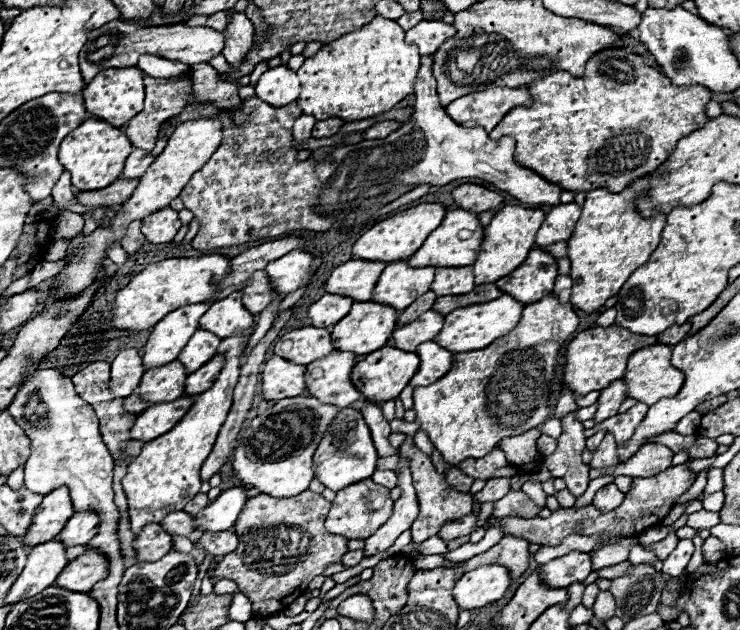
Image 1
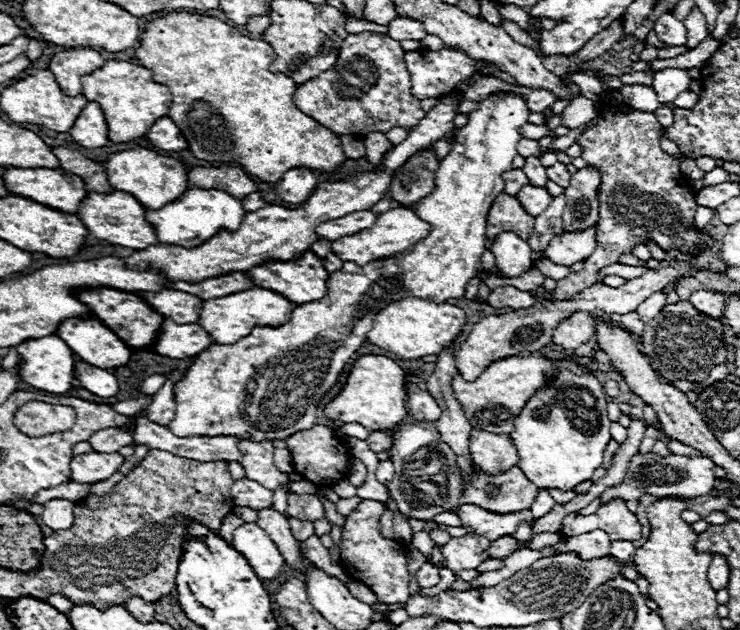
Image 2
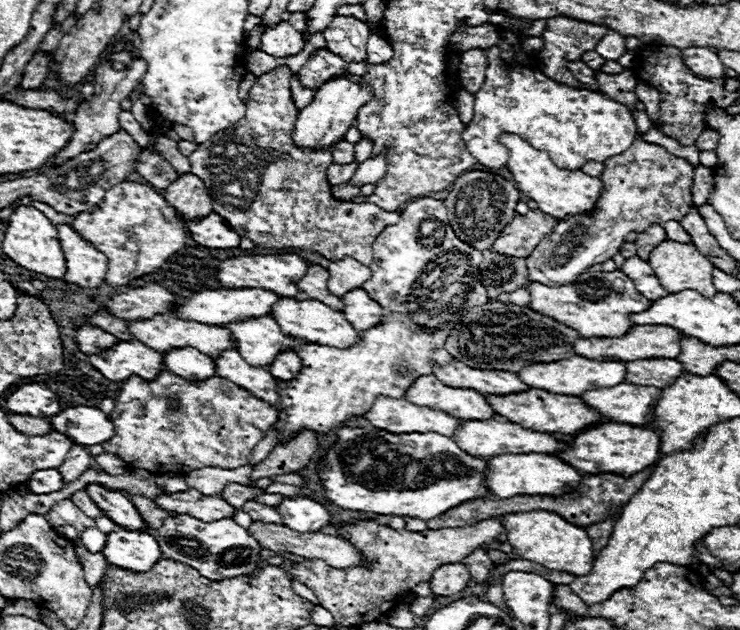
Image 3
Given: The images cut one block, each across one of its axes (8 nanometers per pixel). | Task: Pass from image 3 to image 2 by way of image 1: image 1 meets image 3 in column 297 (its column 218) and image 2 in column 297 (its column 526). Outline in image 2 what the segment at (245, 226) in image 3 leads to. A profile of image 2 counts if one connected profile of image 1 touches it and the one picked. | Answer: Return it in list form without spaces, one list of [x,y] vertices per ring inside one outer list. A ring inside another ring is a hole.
[[[294,168],[294,170],[288,170],[282,180],[274,186],[276,194],[284,200],[284,202],[290,202],[290,204],[298,204],[298,202],[304,202],[312,190],[316,188],[316,176],[312,170],[308,168]]]

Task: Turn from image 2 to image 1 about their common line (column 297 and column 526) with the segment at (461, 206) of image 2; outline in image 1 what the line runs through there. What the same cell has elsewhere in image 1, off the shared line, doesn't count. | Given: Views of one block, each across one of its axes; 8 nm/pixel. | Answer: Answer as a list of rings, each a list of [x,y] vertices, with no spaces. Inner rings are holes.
[[[548,294],[524,308],[520,324],[510,334],[484,350],[456,354],[446,376],[430,386],[414,388],[416,422],[448,466],[458,466],[466,458],[484,458],[502,438],[524,434],[550,418],[548,392],[556,378],[562,348],[578,324],[580,318],[572,304],[560,304],[554,294]]]

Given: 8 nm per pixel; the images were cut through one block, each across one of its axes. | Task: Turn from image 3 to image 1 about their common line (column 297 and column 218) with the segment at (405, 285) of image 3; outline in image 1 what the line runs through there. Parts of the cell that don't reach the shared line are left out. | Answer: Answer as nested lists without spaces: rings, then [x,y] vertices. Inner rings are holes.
[[[252,328],[238,330],[230,338],[222,340],[218,352],[226,356],[226,364],[212,388],[196,396],[192,410],[188,410],[188,414],[172,430],[168,430],[168,434],[146,442],[142,452],[128,466],[128,474],[124,476],[122,486],[128,498],[128,518],[134,534],[138,534],[150,522],[158,524],[166,514],[174,510],[184,510],[184,506],[200,492],[200,466],[212,452],[216,434],[220,432],[220,426],[224,424],[224,418],[232,406],[232,392],[240,376],[240,356],[244,354],[250,334]]]

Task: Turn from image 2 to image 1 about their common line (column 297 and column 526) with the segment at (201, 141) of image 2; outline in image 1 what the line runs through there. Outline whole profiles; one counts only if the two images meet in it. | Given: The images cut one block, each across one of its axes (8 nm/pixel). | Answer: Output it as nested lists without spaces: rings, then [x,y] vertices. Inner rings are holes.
[[[606,48],[586,62],[582,78],[558,70],[550,76],[536,78],[526,84],[532,104],[512,108],[490,132],[492,140],[512,136],[516,140],[514,162],[540,174],[552,184],[560,184],[570,192],[590,192],[608,188],[620,192],[628,182],[656,170],[668,160],[676,142],[708,122],[704,106],[710,92],[702,86],[674,86],[668,76],[644,64],[642,56],[630,54],[626,48]]]

